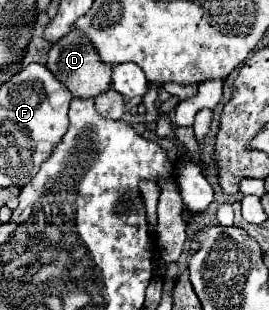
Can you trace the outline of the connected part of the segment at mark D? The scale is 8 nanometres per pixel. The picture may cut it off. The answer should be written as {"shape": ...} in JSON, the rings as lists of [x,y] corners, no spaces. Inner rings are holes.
{"shape":[[[71,30],[67,36],[63,36],[61,40],[57,40],[53,44],[51,52],[49,52],[47,68],[53,72],[53,76],[59,82],[63,82],[69,88],[69,92],[75,98],[95,98],[95,96],[99,96],[101,92],[105,92],[111,86],[111,68],[113,66],[105,64],[97,56],[97,52],[95,52],[89,36],[85,36],[83,32]]]}

